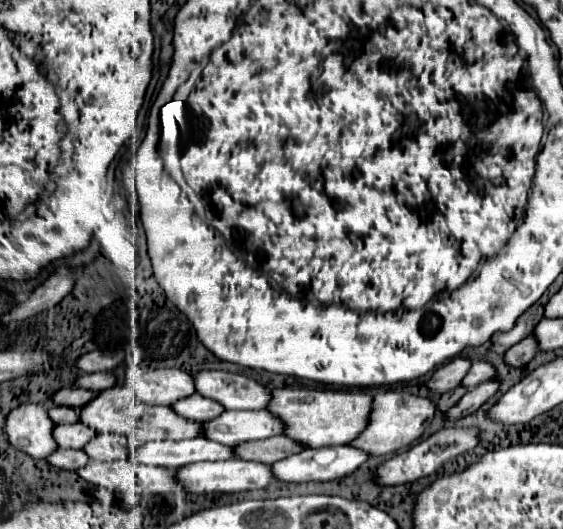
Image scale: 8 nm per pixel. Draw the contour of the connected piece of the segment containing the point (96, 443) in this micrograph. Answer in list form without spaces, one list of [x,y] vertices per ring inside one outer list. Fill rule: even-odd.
[[[98,434],[86,448],[84,452],[92,460],[108,462],[108,460],[120,460],[128,456],[128,446],[122,436],[116,434]]]

